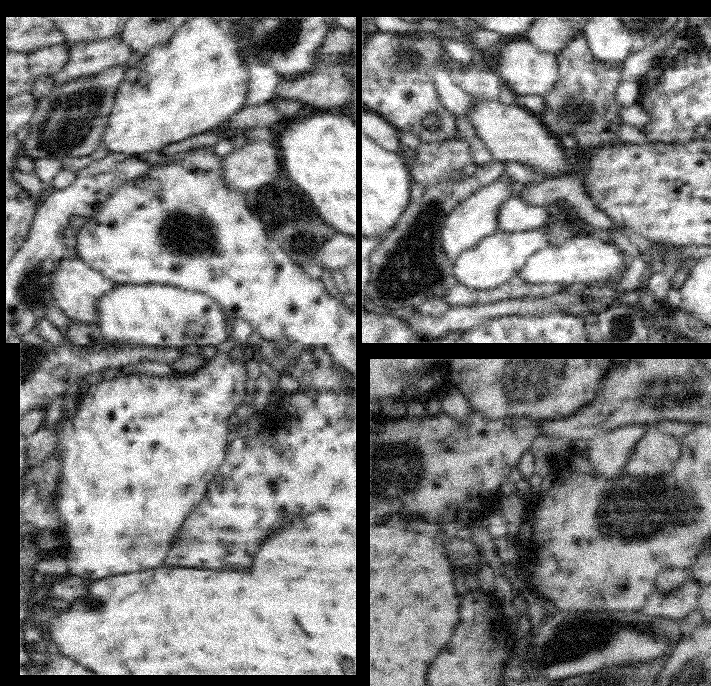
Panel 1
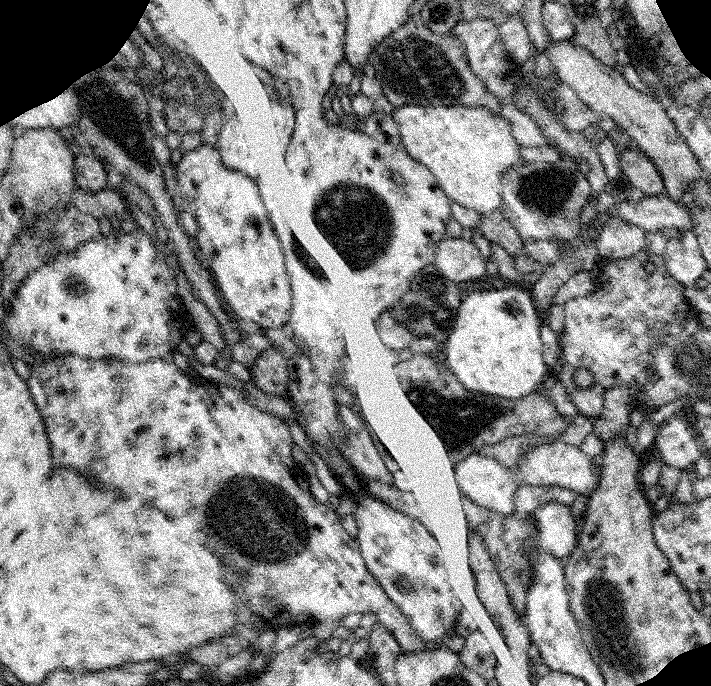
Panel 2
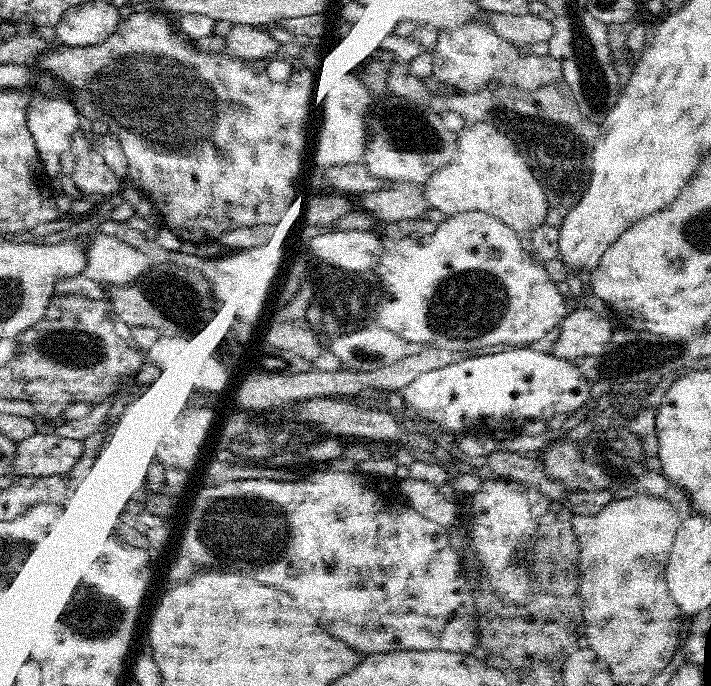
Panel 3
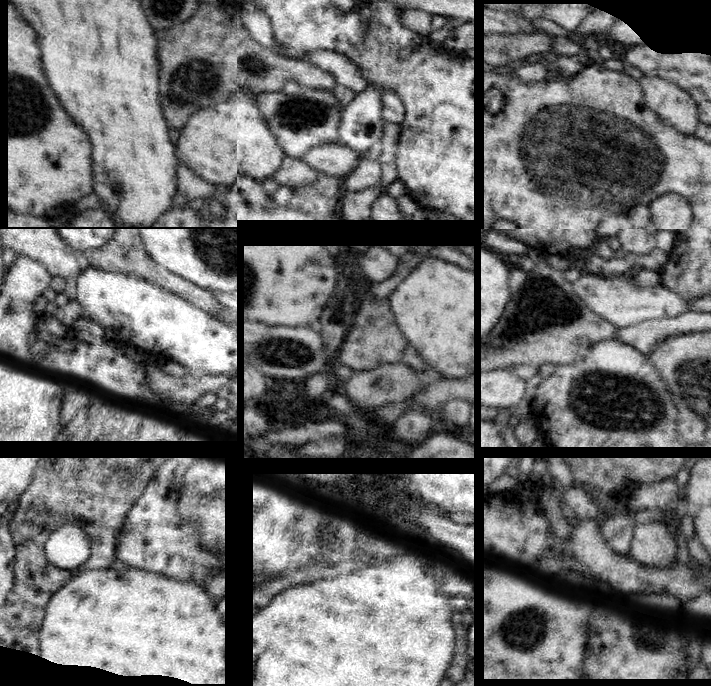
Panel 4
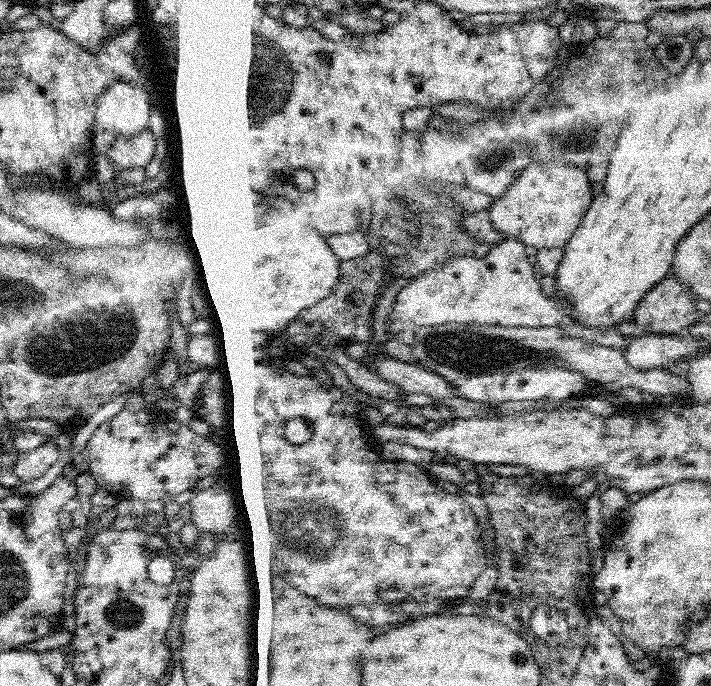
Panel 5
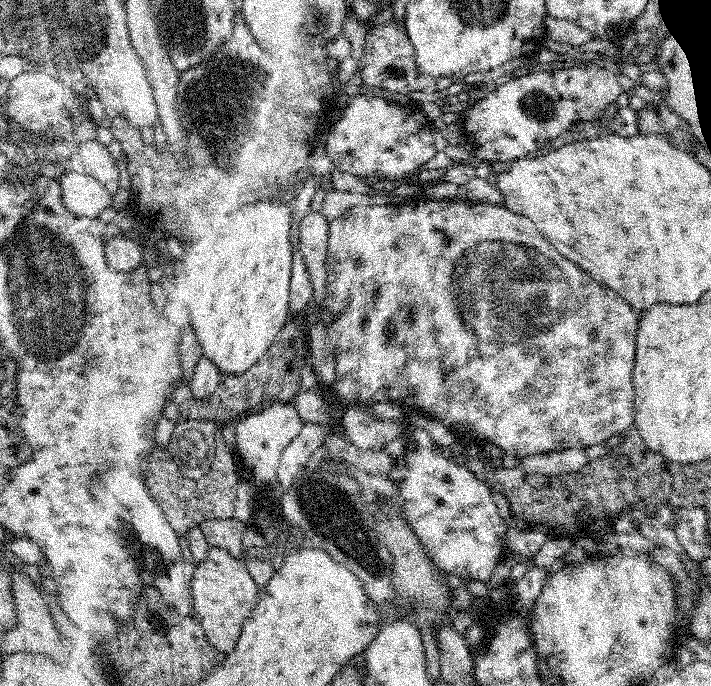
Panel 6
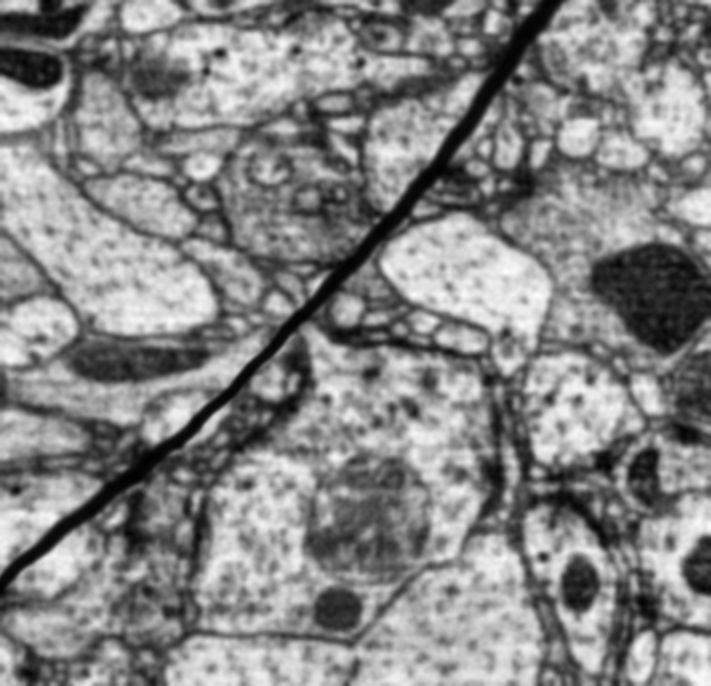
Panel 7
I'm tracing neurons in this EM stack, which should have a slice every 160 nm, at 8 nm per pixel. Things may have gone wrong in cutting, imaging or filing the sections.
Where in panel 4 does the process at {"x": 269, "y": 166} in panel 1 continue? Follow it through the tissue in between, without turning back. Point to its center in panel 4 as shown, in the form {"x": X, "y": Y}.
{"x": 379, "y": 265}

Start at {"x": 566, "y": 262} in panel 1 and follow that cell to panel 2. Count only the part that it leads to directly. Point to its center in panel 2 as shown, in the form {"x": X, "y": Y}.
{"x": 556, "y": 635}

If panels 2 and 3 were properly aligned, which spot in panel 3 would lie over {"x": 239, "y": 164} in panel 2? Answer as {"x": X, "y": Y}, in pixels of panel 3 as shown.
{"x": 554, "y": 361}

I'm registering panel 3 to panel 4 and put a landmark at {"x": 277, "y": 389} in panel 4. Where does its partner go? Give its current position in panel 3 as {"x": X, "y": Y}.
{"x": 394, "y": 391}

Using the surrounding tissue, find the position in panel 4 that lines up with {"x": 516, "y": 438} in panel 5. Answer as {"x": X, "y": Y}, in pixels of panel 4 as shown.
{"x": 169, "y": 394}

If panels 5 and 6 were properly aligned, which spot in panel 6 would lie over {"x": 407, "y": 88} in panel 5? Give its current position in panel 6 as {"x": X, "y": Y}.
{"x": 77, "y": 482}

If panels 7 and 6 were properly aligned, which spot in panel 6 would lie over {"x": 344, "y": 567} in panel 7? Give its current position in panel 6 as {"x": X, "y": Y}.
{"x": 560, "y": 312}

